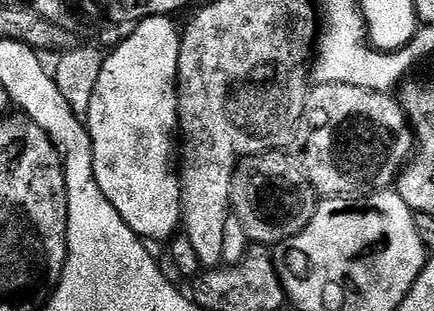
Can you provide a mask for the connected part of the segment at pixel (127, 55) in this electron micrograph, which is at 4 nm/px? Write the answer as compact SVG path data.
M151 16L141 20L112 53L109 51L105 55L86 117L86 127L92 139L94 178L110 206L118 210L130 230L148 242L171 241L182 224L178 171L178 54L182 32L174 21L172 16Z

